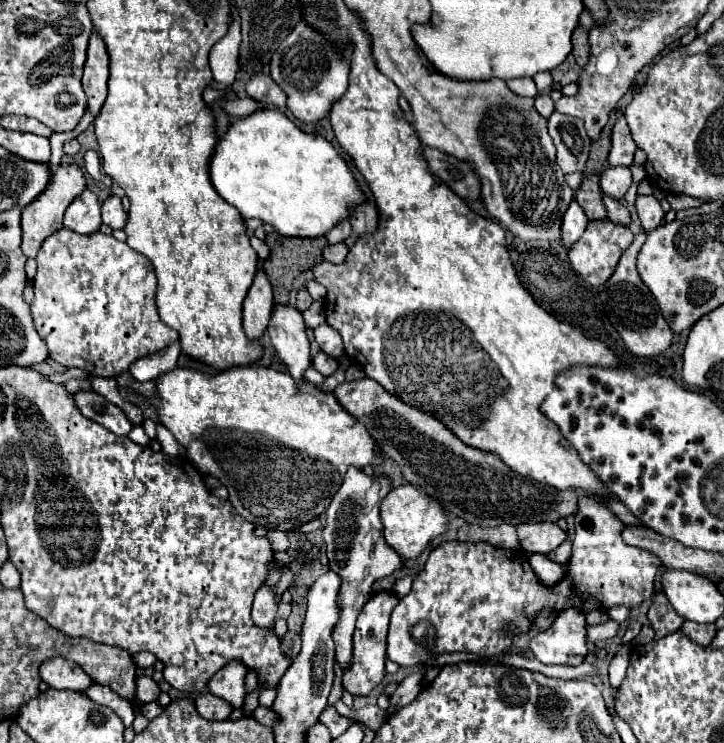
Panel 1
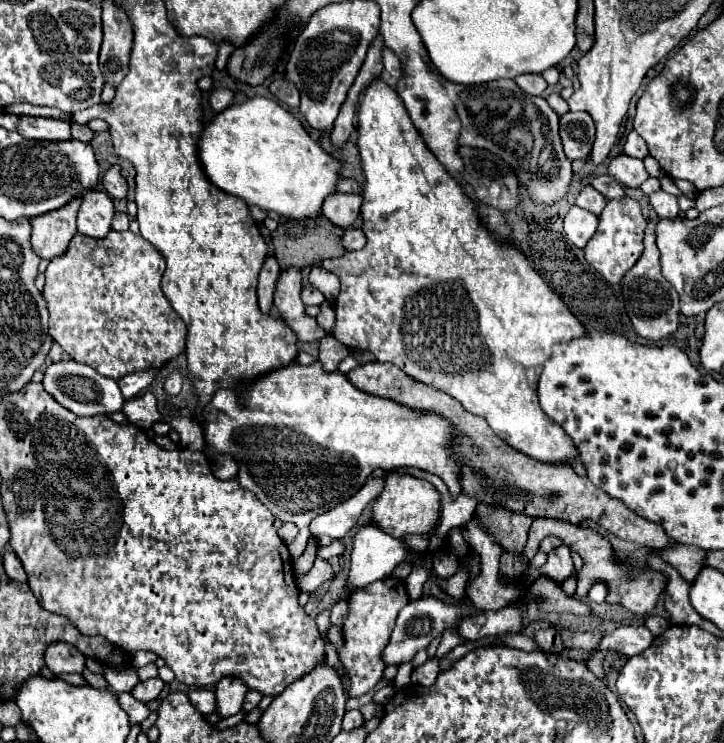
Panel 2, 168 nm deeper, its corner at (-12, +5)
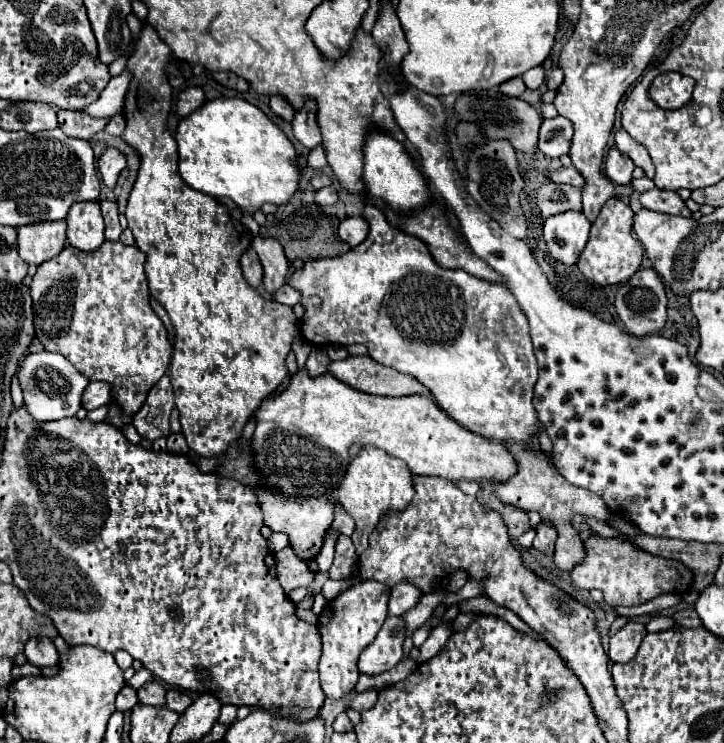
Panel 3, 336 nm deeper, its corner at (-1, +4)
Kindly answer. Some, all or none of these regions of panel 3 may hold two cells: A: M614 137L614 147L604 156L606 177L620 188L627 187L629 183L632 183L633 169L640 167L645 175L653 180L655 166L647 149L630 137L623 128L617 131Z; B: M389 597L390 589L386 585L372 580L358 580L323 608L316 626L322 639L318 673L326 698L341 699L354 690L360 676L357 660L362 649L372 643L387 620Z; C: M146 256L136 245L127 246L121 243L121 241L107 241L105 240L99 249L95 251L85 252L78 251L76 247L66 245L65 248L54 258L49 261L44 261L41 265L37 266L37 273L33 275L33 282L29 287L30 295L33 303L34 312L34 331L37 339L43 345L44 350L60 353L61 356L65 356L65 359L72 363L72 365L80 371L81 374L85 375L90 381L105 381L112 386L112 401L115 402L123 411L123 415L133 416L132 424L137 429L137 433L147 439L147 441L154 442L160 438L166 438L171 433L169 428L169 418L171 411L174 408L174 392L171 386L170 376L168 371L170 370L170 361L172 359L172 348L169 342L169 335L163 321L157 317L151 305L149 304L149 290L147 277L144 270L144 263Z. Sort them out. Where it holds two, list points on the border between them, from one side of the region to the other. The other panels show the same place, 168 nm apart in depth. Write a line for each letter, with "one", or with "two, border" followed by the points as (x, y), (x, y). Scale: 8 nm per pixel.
A: two, border (614, 147), (623, 152), (636, 166)
B: one
C: two, border (167, 374), (148, 391), (144, 403), (133, 416)

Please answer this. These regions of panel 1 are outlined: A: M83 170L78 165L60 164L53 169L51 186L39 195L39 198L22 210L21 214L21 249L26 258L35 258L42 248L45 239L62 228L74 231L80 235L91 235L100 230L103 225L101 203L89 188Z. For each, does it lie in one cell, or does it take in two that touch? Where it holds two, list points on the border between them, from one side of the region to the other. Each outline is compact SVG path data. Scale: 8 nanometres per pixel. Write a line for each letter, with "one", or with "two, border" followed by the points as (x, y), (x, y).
A: two, border (87, 188), (63, 212), (63, 227)

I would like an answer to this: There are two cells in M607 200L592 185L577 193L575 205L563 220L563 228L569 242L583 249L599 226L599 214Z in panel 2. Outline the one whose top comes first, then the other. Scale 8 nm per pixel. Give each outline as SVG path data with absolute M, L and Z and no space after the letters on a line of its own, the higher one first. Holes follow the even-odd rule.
M592 185L585 186L579 193L577 193L575 205L578 205L579 208L584 208L593 212L596 215L602 213L602 210L606 207L607 200L595 190Z
M574 205L563 220L563 228L569 242L583 249L599 226L599 215Z

